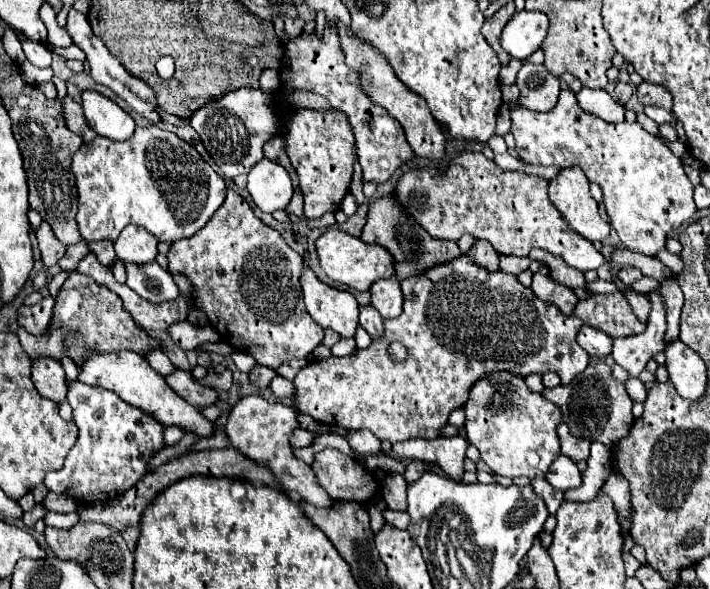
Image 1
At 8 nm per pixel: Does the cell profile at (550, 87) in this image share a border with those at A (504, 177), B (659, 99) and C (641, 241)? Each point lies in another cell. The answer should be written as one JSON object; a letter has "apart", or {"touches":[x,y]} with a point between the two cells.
{"A":"apart","B":"apart","C":{"touches":[541,111]}}

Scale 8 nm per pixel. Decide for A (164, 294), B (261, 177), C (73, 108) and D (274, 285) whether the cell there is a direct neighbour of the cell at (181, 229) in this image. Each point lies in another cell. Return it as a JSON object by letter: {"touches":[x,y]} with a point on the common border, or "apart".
{"A":"apart","B":"apart","C":{"touches":[91,140]},"D":{"touches":[207,222]}}

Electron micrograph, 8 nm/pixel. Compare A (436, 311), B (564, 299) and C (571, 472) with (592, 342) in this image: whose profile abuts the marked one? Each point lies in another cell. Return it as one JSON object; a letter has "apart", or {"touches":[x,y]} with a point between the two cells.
{"A":{"touches":[579,344]},"B":"apart","C":"apart"}

